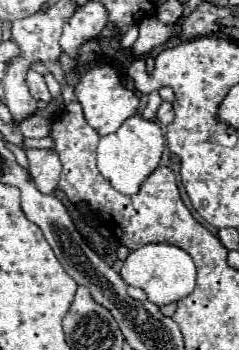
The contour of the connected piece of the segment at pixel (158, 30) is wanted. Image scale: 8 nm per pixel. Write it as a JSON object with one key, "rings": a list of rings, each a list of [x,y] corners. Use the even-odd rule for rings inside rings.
{"rings":[[[147,16],[139,24],[139,38],[131,50],[135,56],[143,56],[151,48],[165,44],[173,36],[179,36],[179,32],[181,32],[179,24],[163,24],[163,22],[159,22],[157,16]]]}

